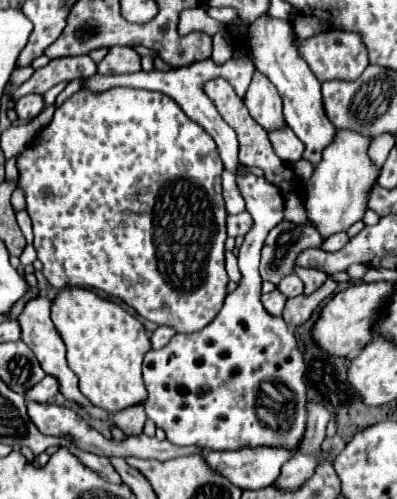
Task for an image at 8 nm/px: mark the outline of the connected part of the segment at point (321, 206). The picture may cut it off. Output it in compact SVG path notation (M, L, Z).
M336 130L334 142L326 146L322 162L314 168L312 178L304 184L308 216L324 238L334 232L348 230L354 222L362 220L364 212L368 210L366 200L370 200L370 190L376 186L380 174L380 168L368 156L370 142L372 138L362 138L362 134L354 134L354 130Z

